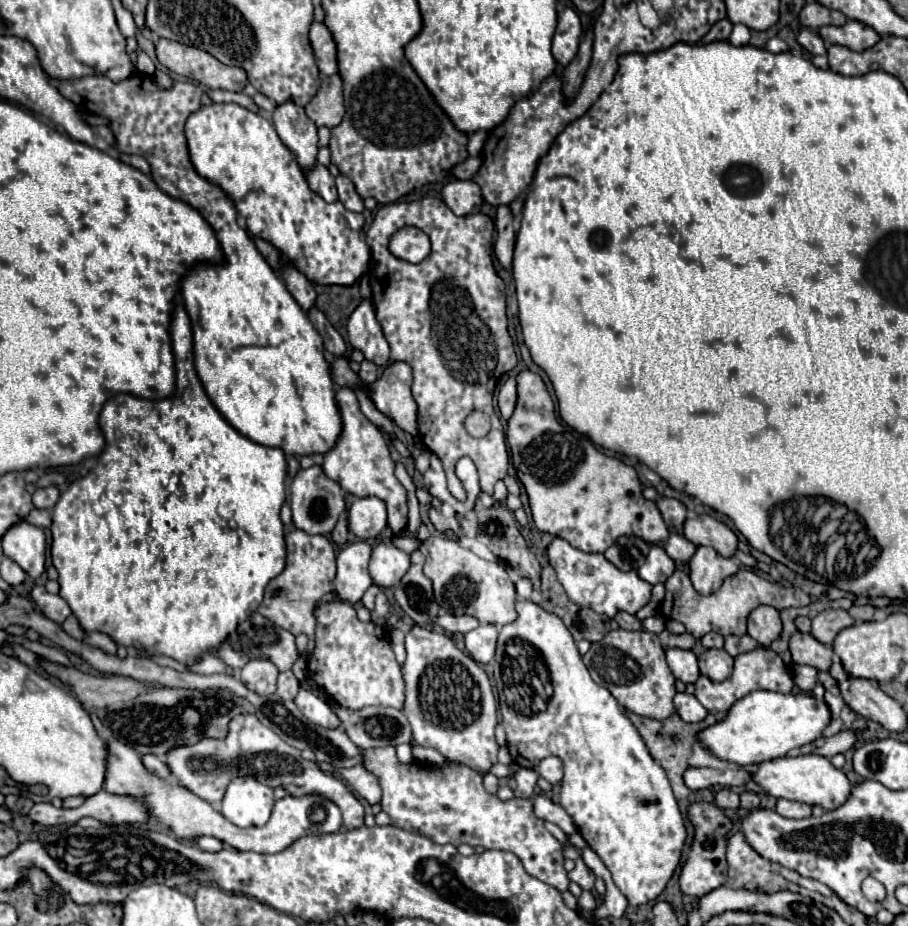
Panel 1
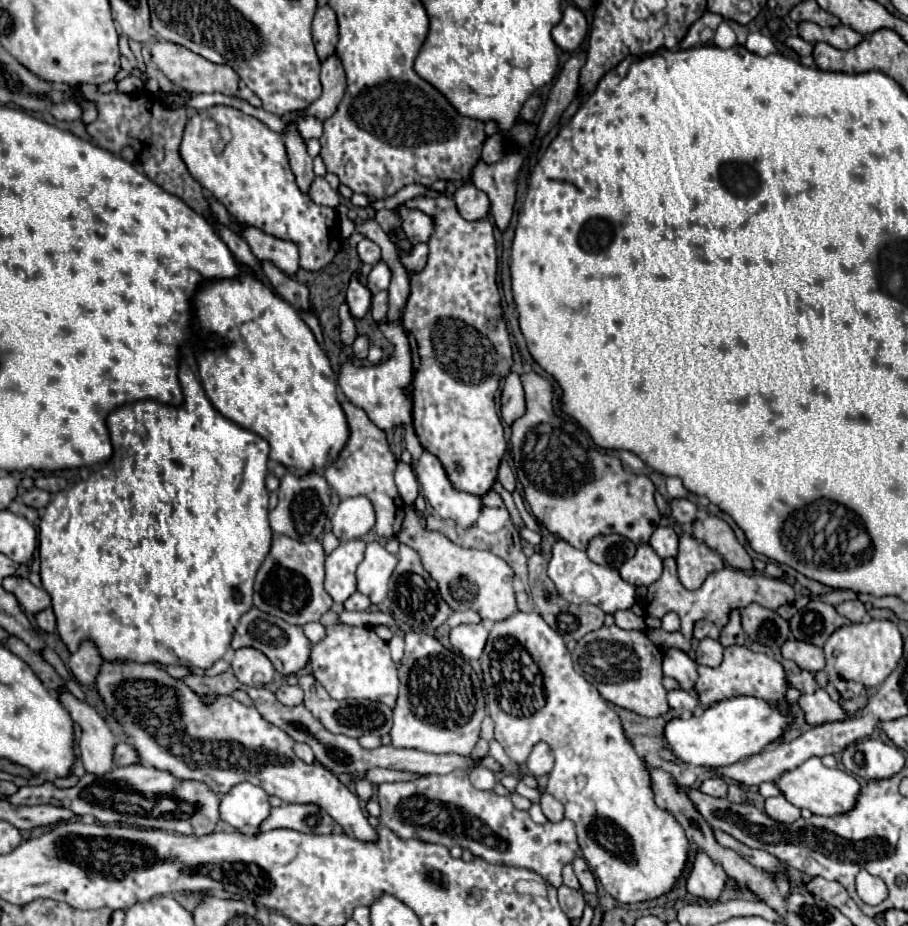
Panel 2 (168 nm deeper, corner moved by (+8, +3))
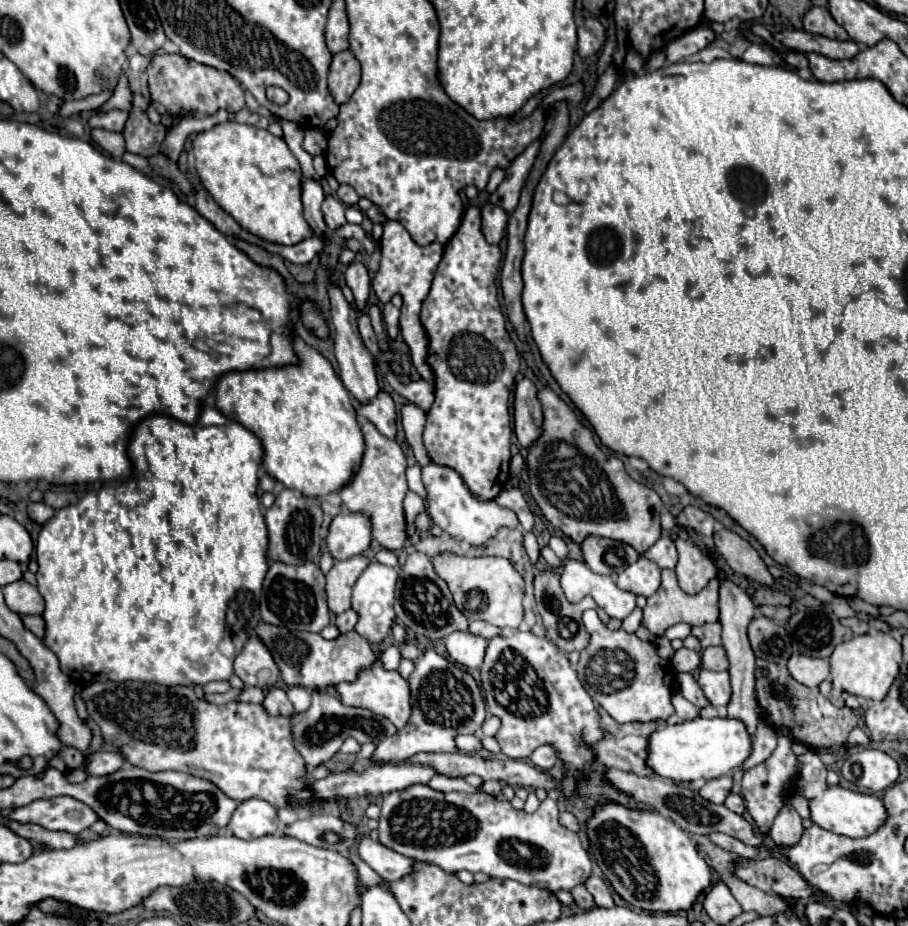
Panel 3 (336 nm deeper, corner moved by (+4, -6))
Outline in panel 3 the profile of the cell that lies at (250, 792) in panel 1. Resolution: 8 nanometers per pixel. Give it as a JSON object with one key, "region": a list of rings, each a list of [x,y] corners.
{"region":[[[244,800],[230,818],[230,830],[242,840],[254,840],[278,830],[276,808],[264,800]]]}

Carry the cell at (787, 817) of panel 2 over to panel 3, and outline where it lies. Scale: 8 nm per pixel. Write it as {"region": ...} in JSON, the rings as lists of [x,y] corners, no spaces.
{"region":[[[786,802],[784,808],[780,810],[780,814],[776,816],[774,824],[772,824],[770,838],[774,840],[776,846],[788,848],[788,846],[794,846],[794,844],[800,840],[802,832],[804,832],[802,818],[800,818],[798,812],[790,806],[790,802]]]}

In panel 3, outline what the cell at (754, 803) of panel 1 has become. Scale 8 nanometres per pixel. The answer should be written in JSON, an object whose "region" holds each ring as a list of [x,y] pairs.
{"region":[[[730,794],[730,796],[726,798],[724,806],[726,806],[728,810],[736,812],[736,814],[742,814],[742,812],[746,810],[746,808],[744,808],[744,800],[742,800],[742,796],[738,796],[738,794]]]}

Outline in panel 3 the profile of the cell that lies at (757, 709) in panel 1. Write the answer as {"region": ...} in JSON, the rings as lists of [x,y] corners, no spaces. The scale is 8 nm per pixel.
{"region":[[[694,718],[676,726],[662,726],[648,738],[646,764],[654,774],[674,782],[712,780],[740,768],[752,750],[752,738],[740,720],[730,718]]]}

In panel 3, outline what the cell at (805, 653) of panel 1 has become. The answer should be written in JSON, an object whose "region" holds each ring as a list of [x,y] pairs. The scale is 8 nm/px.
{"region":[[[792,654],[790,660],[788,660],[788,670],[792,672],[792,676],[800,684],[814,688],[828,678],[830,664],[828,664],[828,660],[810,658],[810,656],[804,656],[804,654]]]}

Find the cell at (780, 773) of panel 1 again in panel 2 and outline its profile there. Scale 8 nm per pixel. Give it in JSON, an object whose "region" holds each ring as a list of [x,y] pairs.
{"region":[[[816,757],[804,761],[800,767],[796,767],[796,771],[786,771],[784,775],[780,775],[776,785],[792,805],[800,809],[810,809],[814,815],[824,815],[824,817],[846,813],[848,809],[854,807],[856,797],[860,793],[860,783],[852,775],[840,769],[828,769]]]}

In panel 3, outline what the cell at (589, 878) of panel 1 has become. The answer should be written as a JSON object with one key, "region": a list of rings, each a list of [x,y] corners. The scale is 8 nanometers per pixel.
{"region":[[[590,876],[590,878],[586,880],[584,886],[586,886],[588,892],[594,896],[596,906],[600,906],[600,908],[612,908],[612,906],[614,906],[612,894],[610,894],[610,890],[608,890],[608,886],[604,884],[602,878],[598,878],[598,876]]]}

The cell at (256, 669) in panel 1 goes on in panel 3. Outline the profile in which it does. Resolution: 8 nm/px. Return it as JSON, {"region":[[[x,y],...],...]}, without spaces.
{"region":[[[250,636],[240,656],[234,660],[234,672],[246,686],[258,686],[262,690],[272,688],[278,680],[278,668],[258,636]]]}

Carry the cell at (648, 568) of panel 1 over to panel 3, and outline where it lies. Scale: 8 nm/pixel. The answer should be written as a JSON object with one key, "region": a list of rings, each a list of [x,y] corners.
{"region":[[[640,556],[638,562],[634,562],[624,572],[618,574],[616,586],[648,598],[660,588],[660,568],[654,562]]]}

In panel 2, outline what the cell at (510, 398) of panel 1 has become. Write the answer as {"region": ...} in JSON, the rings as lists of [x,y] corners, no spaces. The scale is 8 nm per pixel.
{"region":[[[508,373],[504,379],[502,395],[500,395],[500,411],[502,419],[510,425],[520,415],[524,415],[524,391],[518,373]]]}

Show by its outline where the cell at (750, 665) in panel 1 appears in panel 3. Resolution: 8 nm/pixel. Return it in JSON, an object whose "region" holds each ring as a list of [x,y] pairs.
{"region":[[[702,668],[700,676],[698,676],[698,684],[714,708],[722,708],[728,704],[728,700],[730,700],[728,672],[710,672],[710,670]]]}

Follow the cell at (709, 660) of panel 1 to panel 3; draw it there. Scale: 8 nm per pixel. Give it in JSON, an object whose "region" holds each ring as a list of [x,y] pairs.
{"region":[[[710,646],[702,652],[702,668],[704,670],[726,670],[728,658],[722,646]]]}

